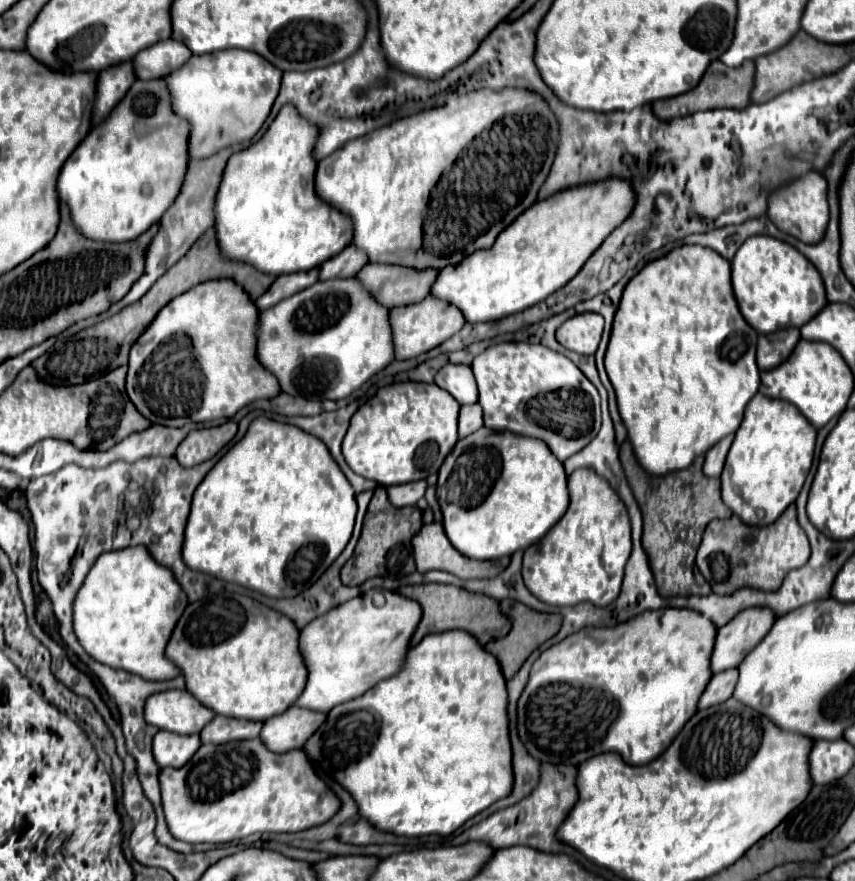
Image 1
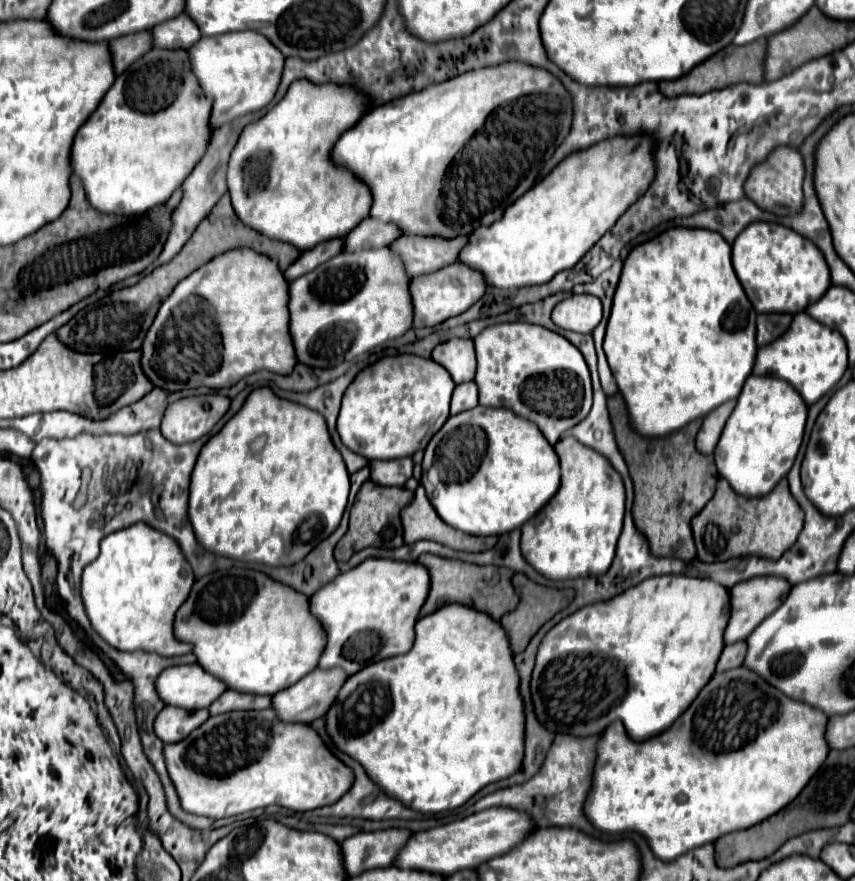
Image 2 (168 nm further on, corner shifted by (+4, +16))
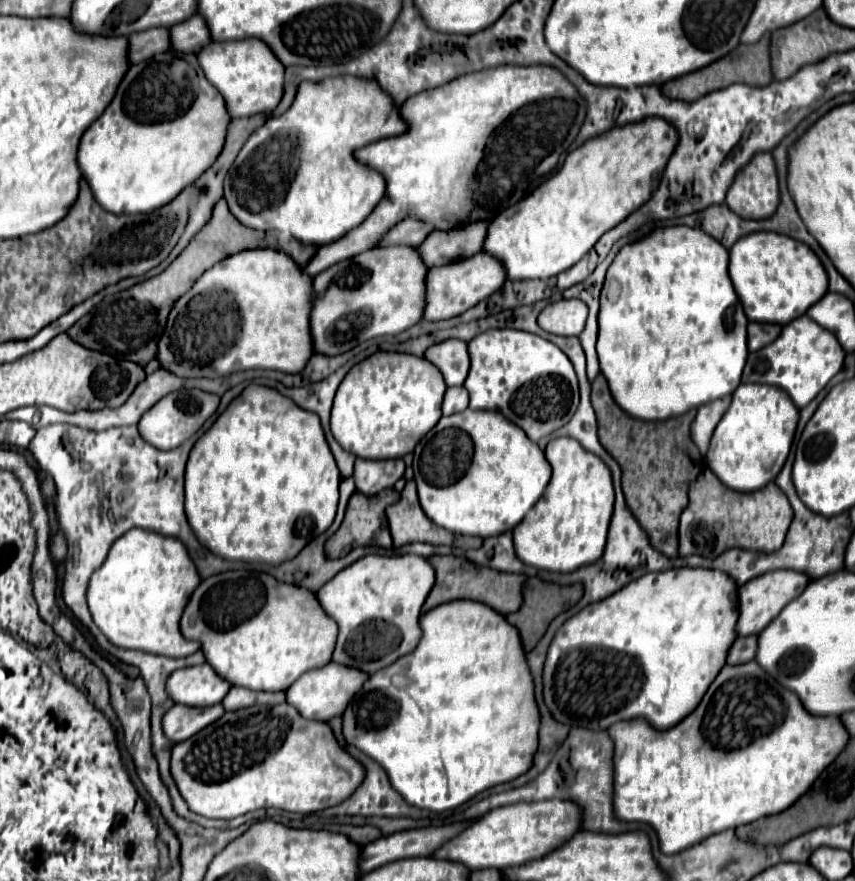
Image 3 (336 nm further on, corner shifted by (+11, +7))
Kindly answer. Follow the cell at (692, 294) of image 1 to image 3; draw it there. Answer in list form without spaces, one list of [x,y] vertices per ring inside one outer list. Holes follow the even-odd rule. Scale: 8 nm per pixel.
[[[687,225],[653,229],[643,239],[621,247],[619,253],[615,255],[615,259],[613,259],[609,271],[607,271],[607,279],[605,279],[605,285],[603,285],[603,291],[601,291],[601,299],[599,299],[597,353],[599,353],[601,371],[607,377],[613,399],[629,415],[633,415],[637,419],[645,419],[645,421],[669,419],[673,415],[683,415],[693,407],[701,407],[701,405],[705,405],[709,401],[725,397],[725,395],[733,393],[739,387],[741,373],[743,373],[743,367],[745,367],[745,361],[747,361],[747,323],[749,321],[747,321],[747,317],[743,313],[743,307],[741,307],[741,303],[739,303],[739,299],[735,295],[733,285],[731,285],[731,279],[729,279],[729,273],[727,273],[727,263],[729,263],[729,253],[727,253],[727,249],[723,245],[719,245],[719,241],[715,241],[711,235],[703,233],[701,229],[693,229],[693,227],[687,227]],[[613,279],[621,285],[621,293],[619,293],[617,299],[609,299],[609,283]]]

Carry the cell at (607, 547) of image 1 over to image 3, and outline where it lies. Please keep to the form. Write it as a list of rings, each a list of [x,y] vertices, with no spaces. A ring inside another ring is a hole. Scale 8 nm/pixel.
[[[573,437],[551,439],[545,447],[545,457],[553,467],[553,475],[543,497],[513,529],[515,553],[531,567],[569,573],[603,555],[615,501],[611,471]]]

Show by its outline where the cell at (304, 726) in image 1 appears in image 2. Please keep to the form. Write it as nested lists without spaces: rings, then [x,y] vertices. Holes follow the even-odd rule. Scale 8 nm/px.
[[[316,668],[310,674],[306,674],[302,680],[298,680],[296,684],[292,684],[290,688],[274,694],[272,696],[272,708],[278,716],[278,720],[282,720],[282,722],[310,724],[312,720],[324,716],[324,712],[336,700],[336,694],[338,694],[340,686],[344,684],[344,680],[346,680],[346,674],[340,668],[332,668],[332,670],[318,670]]]

